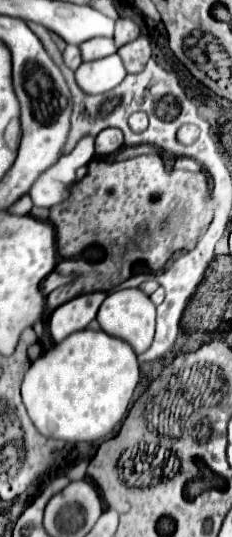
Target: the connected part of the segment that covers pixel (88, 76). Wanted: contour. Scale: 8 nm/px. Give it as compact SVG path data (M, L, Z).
M117 53L97 59L97 61L83 63L75 71L77 85L85 93L91 93L91 95L111 91L113 87L117 87L125 79L125 75L127 75L127 71L125 71L123 61Z

